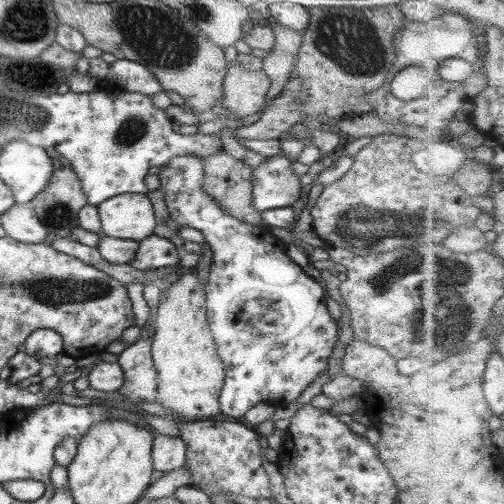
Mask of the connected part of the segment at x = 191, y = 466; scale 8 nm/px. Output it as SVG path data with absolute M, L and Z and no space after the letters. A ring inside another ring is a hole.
M224 417L184 420L179 423L179 428L181 439L186 445L184 468L191 472L190 486L202 490L208 496L228 492L253 499L273 500L268 474L262 467L261 446L255 428L246 422Z

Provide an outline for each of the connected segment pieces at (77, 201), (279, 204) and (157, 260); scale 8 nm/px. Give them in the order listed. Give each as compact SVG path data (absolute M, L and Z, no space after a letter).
M68 166L54 168L48 186L30 200L30 204L47 228L47 236L52 242L62 237L71 240L70 234L78 224L80 209L86 205L86 194L77 174Z
M284 154L266 156L263 163L252 168L252 206L258 212L291 207L300 198L302 185L291 167L292 160Z
M150 235L144 240L138 241L138 250L136 250L136 258L128 265L145 271L148 269L166 268L166 266L175 266L180 262L178 252L176 251L176 241L161 237L158 235Z

